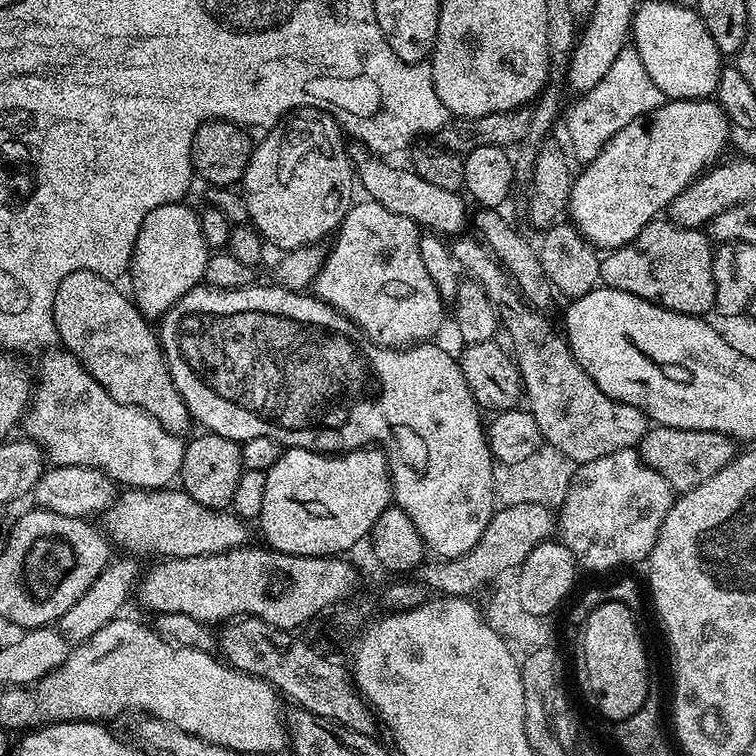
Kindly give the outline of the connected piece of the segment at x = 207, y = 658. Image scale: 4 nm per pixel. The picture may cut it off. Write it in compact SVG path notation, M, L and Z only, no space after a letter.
M117 618L102 626L97 633L93 634L89 640L84 640L71 649L69 656L64 662L51 673L39 681L40 696L44 699L44 724L61 724L64 720L95 720L97 722L111 721L111 716L120 716L123 712L140 712L145 717L160 719L178 730L189 732L190 735L204 739L206 743L214 743L218 746L233 748L241 754L247 752L280 752L283 748L289 747L289 735L286 731L285 721L282 719L282 710L280 714L281 697L275 688L264 679L263 676L251 676L245 672L238 672L235 668L229 666L223 659L217 658L212 652L203 652L196 648L179 647L171 640L165 639L157 632L155 627L147 628L144 624L139 624L136 620L123 620Z

